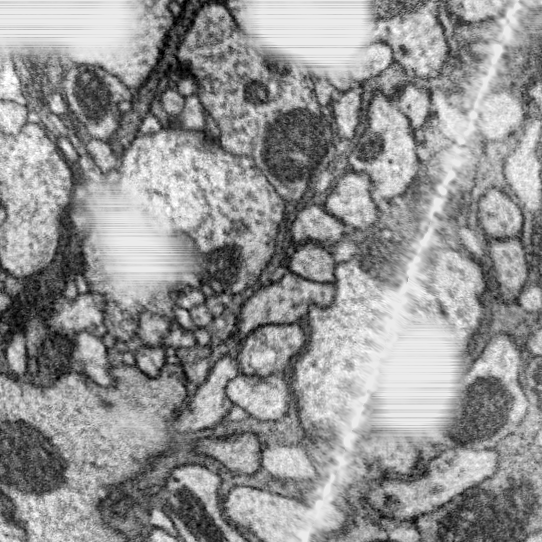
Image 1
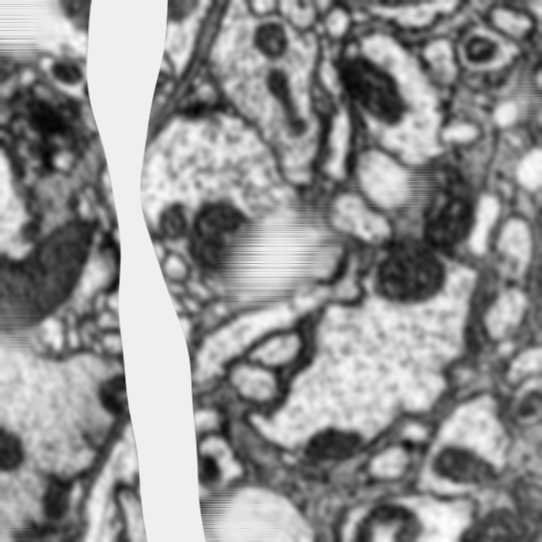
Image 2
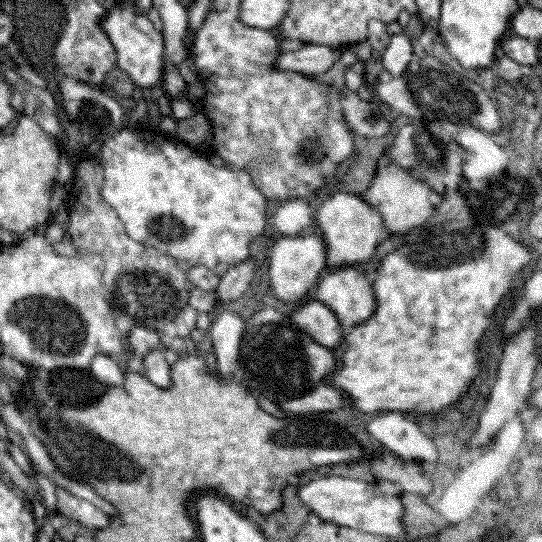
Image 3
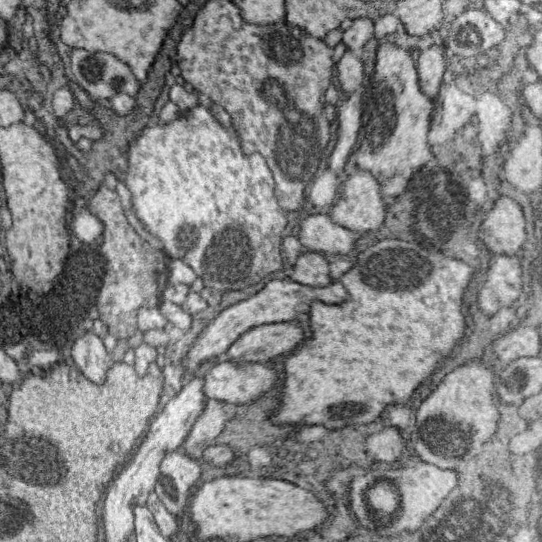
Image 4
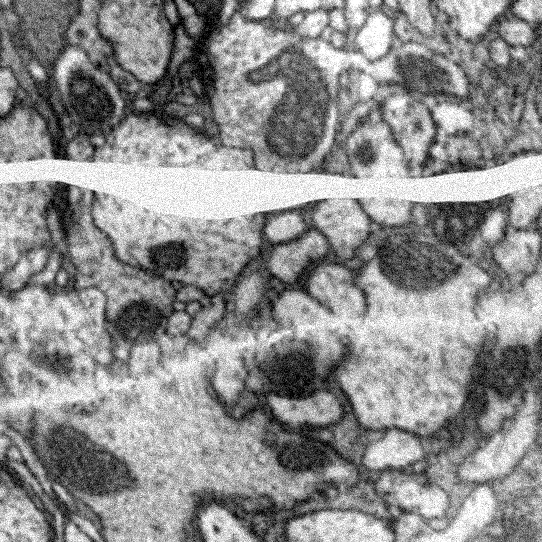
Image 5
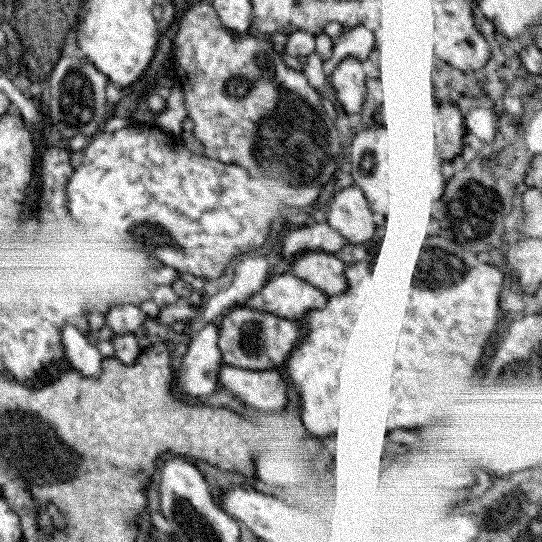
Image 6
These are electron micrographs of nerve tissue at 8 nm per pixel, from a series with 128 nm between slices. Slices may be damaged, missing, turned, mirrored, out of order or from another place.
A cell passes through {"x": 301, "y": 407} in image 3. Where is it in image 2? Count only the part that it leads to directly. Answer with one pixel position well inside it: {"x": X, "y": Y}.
{"x": 253, "y": 382}

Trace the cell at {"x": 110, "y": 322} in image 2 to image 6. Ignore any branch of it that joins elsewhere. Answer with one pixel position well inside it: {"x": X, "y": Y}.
{"x": 187, "y": 309}

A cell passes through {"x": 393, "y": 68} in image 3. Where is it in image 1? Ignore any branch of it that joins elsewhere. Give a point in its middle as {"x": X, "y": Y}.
{"x": 347, "y": 111}

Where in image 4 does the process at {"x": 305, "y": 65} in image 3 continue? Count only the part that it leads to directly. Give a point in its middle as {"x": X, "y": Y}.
{"x": 357, "y": 37}

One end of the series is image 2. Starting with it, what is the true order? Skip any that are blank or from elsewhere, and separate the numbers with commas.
2, 4, 1, 6, 5, 3

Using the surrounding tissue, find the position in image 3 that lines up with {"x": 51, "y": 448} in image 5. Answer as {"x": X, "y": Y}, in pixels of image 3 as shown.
{"x": 30, "y": 435}

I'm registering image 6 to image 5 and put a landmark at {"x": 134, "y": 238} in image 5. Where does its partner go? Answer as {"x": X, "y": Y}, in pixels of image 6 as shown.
{"x": 106, "y": 215}

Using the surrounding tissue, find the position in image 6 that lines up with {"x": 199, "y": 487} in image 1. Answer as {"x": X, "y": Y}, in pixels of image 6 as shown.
{"x": 182, "y": 478}

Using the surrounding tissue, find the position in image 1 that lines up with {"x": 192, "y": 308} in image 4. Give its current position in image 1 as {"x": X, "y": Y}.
{"x": 200, "y": 316}

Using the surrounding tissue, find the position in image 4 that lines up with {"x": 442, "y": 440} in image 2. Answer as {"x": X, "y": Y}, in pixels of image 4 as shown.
{"x": 419, "y": 421}

